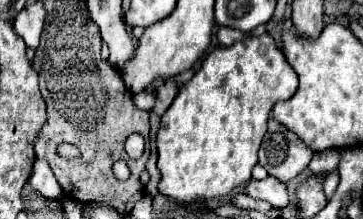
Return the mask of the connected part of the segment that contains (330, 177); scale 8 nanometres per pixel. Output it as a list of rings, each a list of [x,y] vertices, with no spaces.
[[[332,171],[326,176],[323,188],[326,198],[328,200],[332,198],[334,192],[337,189],[338,183],[339,183],[339,174],[337,171]]]

